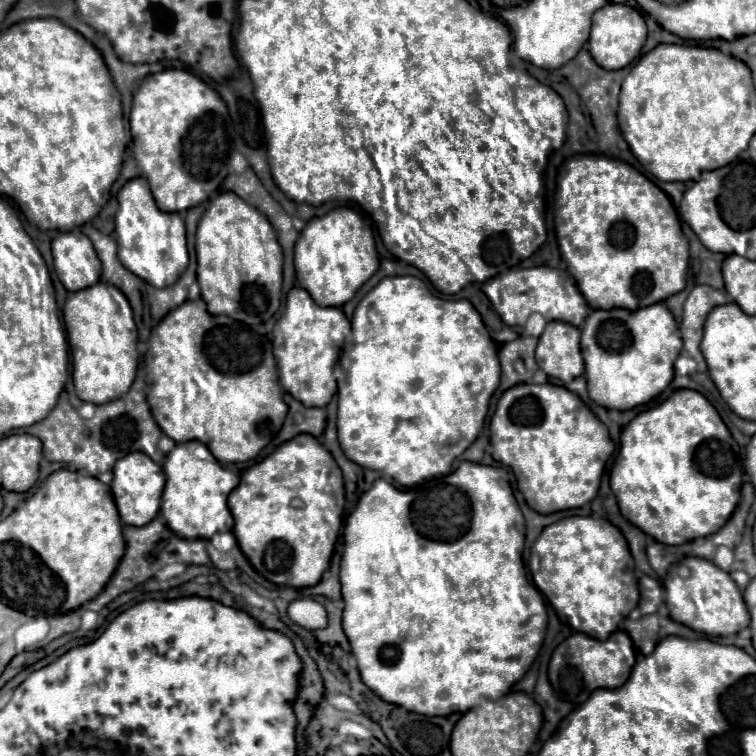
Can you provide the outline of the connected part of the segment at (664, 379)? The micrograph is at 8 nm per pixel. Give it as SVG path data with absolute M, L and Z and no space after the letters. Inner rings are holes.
M662 304L626 310L594 310L582 326L582 358L590 398L610 410L630 410L662 394L674 378L674 360L682 350L682 336L672 312Z

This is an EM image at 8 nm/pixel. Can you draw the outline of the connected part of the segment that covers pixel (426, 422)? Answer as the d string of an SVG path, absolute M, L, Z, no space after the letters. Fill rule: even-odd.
M388 276L388 278L380 280L380 284L374 286L360 300L353 316L348 318L348 322L350 322L350 336L344 340L338 360L334 364L334 370L332 370L334 380L336 380L336 393L338 391L338 442L346 454L346 458L360 464L362 468L384 472L384 474L392 476L400 486L406 486L406 488L416 486L416 484L436 478L436 476L446 476L452 468L454 458L458 458L478 438L478 434L484 426L486 414L488 414L490 398L500 384L498 346L490 338L480 314L468 300L442 300L442 298L434 296L428 290L428 286L416 276Z

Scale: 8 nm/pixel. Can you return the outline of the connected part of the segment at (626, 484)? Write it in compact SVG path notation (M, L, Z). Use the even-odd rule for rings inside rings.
M676 390L662 404L640 412L622 430L620 452L610 472L610 488L622 516L670 546L714 534L740 500L742 468L728 468L734 466L730 442L730 430L696 390Z

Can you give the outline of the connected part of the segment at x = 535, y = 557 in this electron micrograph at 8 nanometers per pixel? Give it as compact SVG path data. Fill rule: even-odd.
M572 516L546 526L531 550L528 566L533 581L556 608L560 620L596 640L606 640L618 628L620 620L638 604L638 584L628 542L622 532L604 518L596 520L590 516Z

